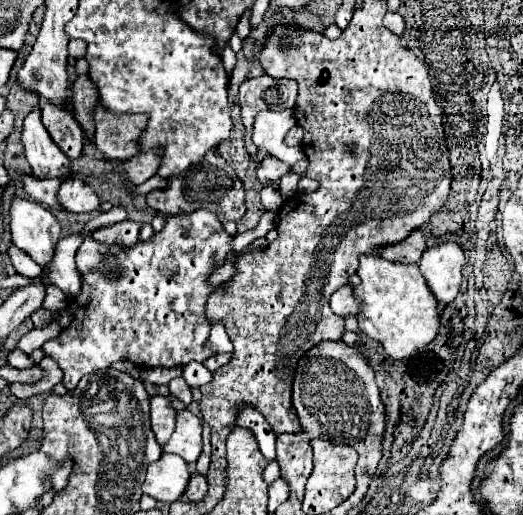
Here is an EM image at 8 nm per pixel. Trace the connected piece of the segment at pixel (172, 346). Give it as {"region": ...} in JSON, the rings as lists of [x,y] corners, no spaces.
{"region":[[[208,210],[168,216],[158,234],[154,234],[148,242],[138,242],[126,250],[120,246],[100,244],[86,236],[76,254],[76,258],[84,258],[82,292],[68,304],[74,320],[56,340],[48,340],[42,346],[44,354],[62,368],[64,386],[74,390],[84,374],[104,370],[116,360],[128,360],[140,368],[174,368],[192,360],[204,362],[206,358],[216,356],[218,352],[206,346],[212,326],[206,316],[206,300],[216,290],[216,286],[208,284],[208,278],[218,266],[224,264],[230,252],[232,236],[226,234],[220,220]]]}

